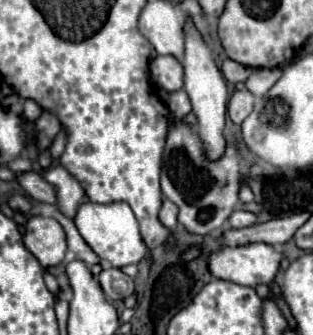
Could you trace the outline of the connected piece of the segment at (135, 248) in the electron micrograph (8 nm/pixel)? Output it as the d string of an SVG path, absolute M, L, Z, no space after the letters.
M83 202L73 218L79 234L83 240L91 246L91 250L105 262L109 262L113 268L125 268L129 264L139 264L149 248L145 246L137 218L133 210L129 210L129 204L125 202L113 202L113 204L93 204L93 202Z

